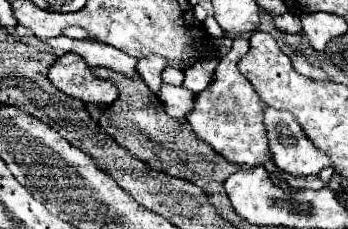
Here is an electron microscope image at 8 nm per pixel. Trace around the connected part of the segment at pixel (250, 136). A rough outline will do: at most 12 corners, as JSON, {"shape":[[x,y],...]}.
{"shape":[[243,36],[185,114],[239,170],[271,160],[259,94],[239,72]]}

